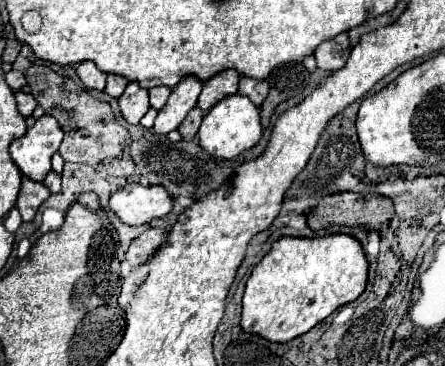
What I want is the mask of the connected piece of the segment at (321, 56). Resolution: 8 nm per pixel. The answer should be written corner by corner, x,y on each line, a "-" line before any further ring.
340,33
334,39
324,41
316,51
314,57
318,61
318,67
324,71
338,71
344,67
344,63
350,57
350,39
348,33

